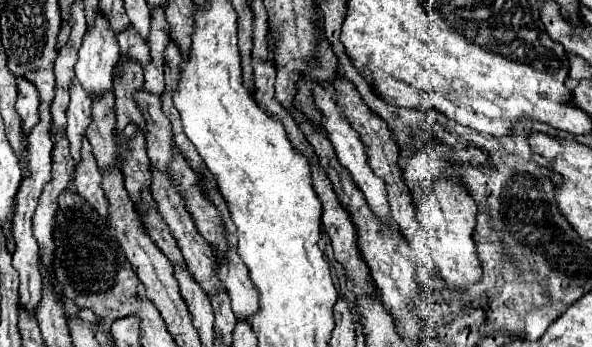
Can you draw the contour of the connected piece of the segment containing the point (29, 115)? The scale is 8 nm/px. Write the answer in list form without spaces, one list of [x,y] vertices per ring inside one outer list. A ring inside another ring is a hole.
[[[18,79],[16,111],[22,119],[22,135],[26,137],[38,123],[38,91],[34,91],[34,85],[26,83],[26,79]]]

